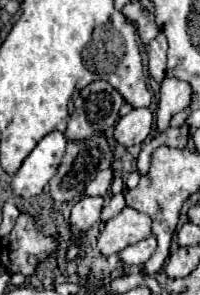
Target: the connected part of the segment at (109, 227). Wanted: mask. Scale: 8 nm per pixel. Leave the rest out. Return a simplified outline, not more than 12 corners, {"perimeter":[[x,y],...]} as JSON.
{"perimeter":[[123,207],[105,223],[97,247],[103,255],[151,235],[151,217]]}

